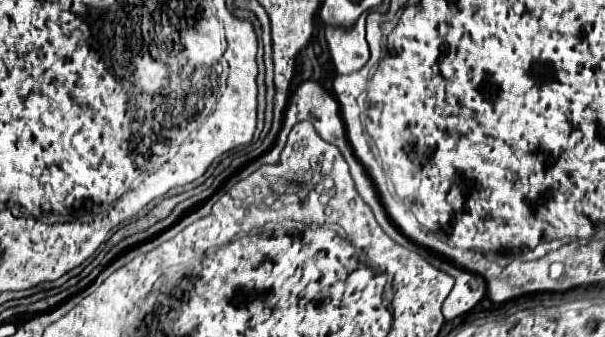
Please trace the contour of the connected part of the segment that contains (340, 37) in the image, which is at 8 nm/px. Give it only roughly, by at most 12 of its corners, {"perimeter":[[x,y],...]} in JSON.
{"perimeter":[[365,17],[351,31],[327,27],[337,73],[355,73],[369,61]]}

